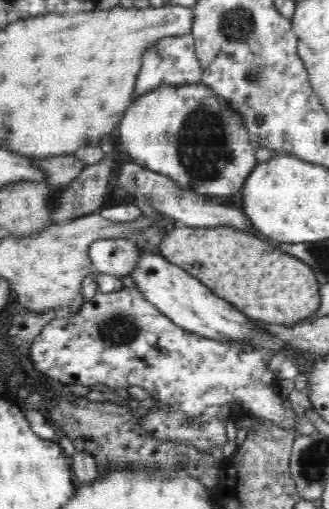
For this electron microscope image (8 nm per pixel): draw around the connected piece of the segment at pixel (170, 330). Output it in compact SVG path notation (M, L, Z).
M126 286L111 293L98 291L89 302L85 301L79 312L49 321L32 341L28 353L34 371L41 377L48 377L49 381L86 386L103 383L111 390L135 385L142 387L151 393L153 401L161 403L160 407L151 408L145 415L144 432L164 438L164 441L187 442L207 452L227 443L227 420L234 419L231 413L235 407L242 408L245 415L255 414L281 428L295 430L295 413L292 408L285 408L282 402L286 385L279 383L269 368L273 356L273 352L253 348L253 344L245 340L222 342L187 331L149 303L136 287Z

